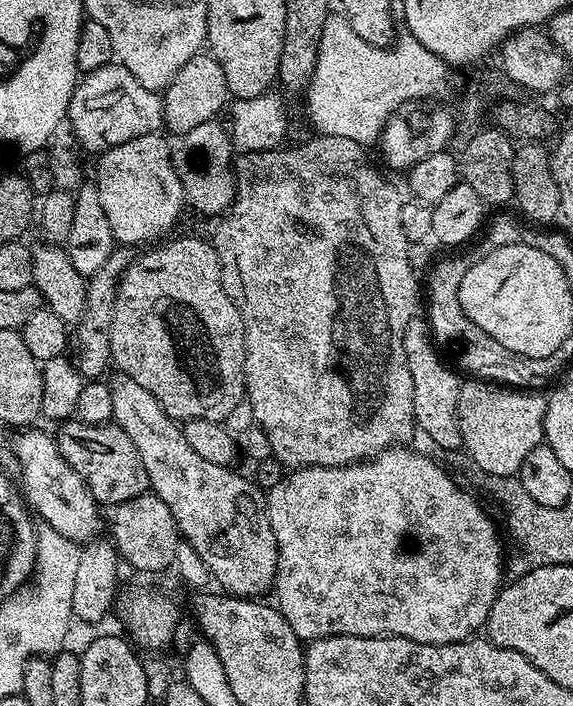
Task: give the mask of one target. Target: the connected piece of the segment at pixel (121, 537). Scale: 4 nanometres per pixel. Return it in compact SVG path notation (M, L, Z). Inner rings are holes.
M154 494L135 496L126 502L115 505L112 512L112 533L110 539L116 545L119 559L125 565L137 568L140 572L160 572L175 565L175 551L182 540L182 533L174 514L162 498Z

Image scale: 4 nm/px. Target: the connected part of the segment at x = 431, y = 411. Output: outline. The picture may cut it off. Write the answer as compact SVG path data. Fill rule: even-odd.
M414 318L408 323L404 335L404 349L406 362L410 366L410 378L414 378L414 418L417 429L421 433L424 431L429 442L440 448L459 449L464 443L458 422L458 394L462 380L444 365L445 357L434 343L427 319Z

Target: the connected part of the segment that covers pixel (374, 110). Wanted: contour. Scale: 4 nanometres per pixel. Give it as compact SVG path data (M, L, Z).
M329 15L326 26L322 30L322 42L320 43L320 49L318 50L318 62L316 63L314 74L312 75L312 82L306 89L306 95L308 95L308 116L312 119L312 124L316 127L315 131L319 133L319 135L350 138L354 142L358 142L365 146L371 146L371 144L375 145L384 132L386 122L397 112L397 110L399 110L399 108L401 108L401 106L413 102L428 102L433 98L444 98L440 96L444 96L448 92L448 83L452 80L453 69L445 62L445 60L438 58L430 50L426 50L426 46L422 46L422 42L418 42L411 34L404 34L404 37L402 37L400 41L399 40L400 37L395 43L387 48L379 48L370 42L362 42L362 38L358 38L358 34L354 34L354 30L348 24L348 21L344 19L343 15Z

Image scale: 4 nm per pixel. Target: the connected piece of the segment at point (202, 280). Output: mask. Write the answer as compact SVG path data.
M184 236L184 237L182 237L182 238L181 238L181 240L172 240L172 241L170 241L170 242L169 242L169 244L164 244L164 245L162 245L162 246L161 246L161 248L152 248L152 249L151 249L151 248L152 248L152 247L149 247L149 248L148 248L148 249L147 249L147 250L144 250L144 251L148 251L148 250L149 250L149 252L144 252L144 253L142 253L142 254L141 254L141 256L140 256L140 253L139 253L139 255L137 255L137 256L136 256L136 257L135 257L135 259L133 259L133 261L132 261L132 263L131 263L131 264L129 264L129 266L128 266L128 269L127 269L127 270L125 270L125 271L124 271L124 274L123 274L123 276L121 276L121 277L120 277L120 284L119 284L119 285L118 285L118 287L117 287L117 288L116 288L116 301L115 301L115 302L114 302L114 322L110 322L110 350L111 350L111 351L112 351L112 364L113 364L113 365L115 365L115 367L117 367L117 366L118 366L118 367L120 367L120 369L119 369L119 371L120 371L120 372L121 372L121 373L123 373L123 375L125 375L125 376L129 376L129 377L130 377L130 378L131 378L131 379L132 379L132 380L133 380L133 381L134 381L134 382L138 382L138 386L142 386L142 387L144 387L144 388L145 388L145 389L146 389L146 390L150 390L150 394L154 394L154 398L158 398L158 402L159 402L159 403L160 403L160 405L161 405L161 406L163 406L163 407L164 407L164 412L165 412L165 413L166 413L166 414L167 414L167 416L169 416L169 417L170 417L170 419L172 419L172 420L175 420L175 421L177 421L177 422L183 422L183 421L185 421L185 420L214 420L214 421L217 421L217 422L224 422L224 421L227 421L227 419L226 419L226 418L227 418L227 416L228 416L228 415L230 415L230 414L231 414L231 412L232 412L232 411L234 411L234 410L235 410L235 408L236 408L236 407L238 407L238 406L239 406L239 404L240 404L240 407L241 407L241 404L242 404L242 401L243 401L243 400L244 400L244 399L245 399L245 396L246 396L246 393L245 393L245 391L244 391L244 320L243 320L243 318L242 318L242 317L241 317L241 316L240 316L240 311L239 311L239 310L238 310L238 306L237 306L237 305L236 305L236 303L235 303L235 302L234 302L234 301L233 301L233 300L232 300L232 299L231 299L231 298L230 298L230 294L226 294L226 290L225 290L225 289L224 289L224 287L223 287L223 286L222 286L222 274L221 274L221 273L220 273L220 263L219 263L219 262L218 262L218 254L217 254L217 253L216 253L216 249L215 249L215 247L213 247L213 245L212 245L212 244L211 244L211 243L209 243L209 241L208 241L208 244L207 244L207 242L206 242L206 241L204 241L204 240L195 240L195 238L194 238L194 237L192 237L192 236Z

